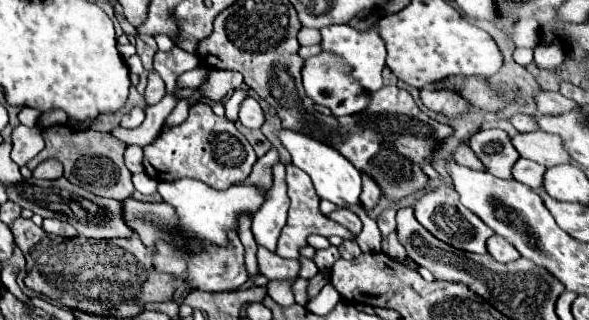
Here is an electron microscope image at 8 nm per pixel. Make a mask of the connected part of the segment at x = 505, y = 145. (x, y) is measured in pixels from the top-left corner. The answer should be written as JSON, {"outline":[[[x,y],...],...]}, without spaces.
{"outline":[[[501,129],[479,131],[469,139],[469,147],[485,163],[489,173],[501,179],[511,179],[511,169],[519,155],[517,149],[513,149],[513,143],[509,143],[509,135],[505,131]]]}

